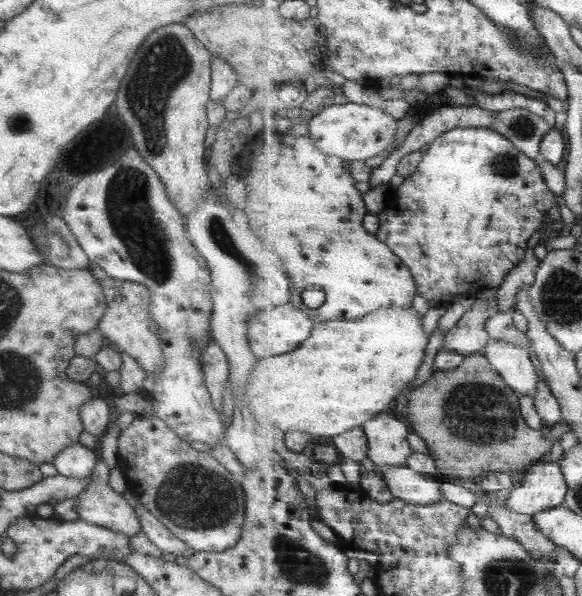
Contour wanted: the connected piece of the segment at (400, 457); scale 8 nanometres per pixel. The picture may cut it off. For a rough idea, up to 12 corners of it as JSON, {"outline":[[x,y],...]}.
{"outline":[[390,412],[363,426],[380,472],[408,466],[412,426]]}

